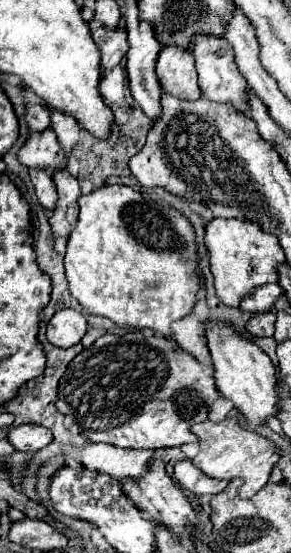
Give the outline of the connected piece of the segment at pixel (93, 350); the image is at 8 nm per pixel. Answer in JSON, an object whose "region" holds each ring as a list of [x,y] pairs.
{"region":[[[130,331],[122,337],[110,333],[98,337],[88,349],[70,361],[58,389],[56,407],[66,417],[68,429],[90,441],[102,441],[124,449],[160,449],[198,441],[190,427],[206,421],[210,405],[222,397],[212,379],[210,365],[202,365],[172,337],[146,337],[142,331]]]}

